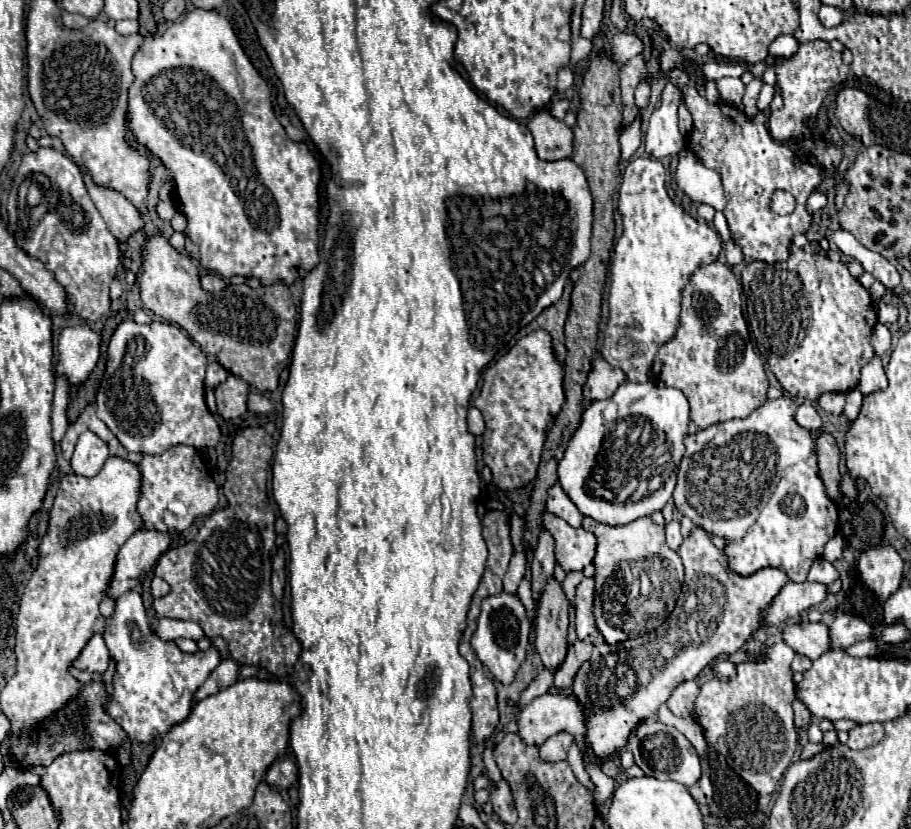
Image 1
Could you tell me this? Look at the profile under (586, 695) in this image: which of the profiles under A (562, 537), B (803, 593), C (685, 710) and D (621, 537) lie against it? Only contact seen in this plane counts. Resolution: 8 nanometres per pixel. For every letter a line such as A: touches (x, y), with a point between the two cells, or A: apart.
A: apart
B: touches (770, 603)
C: touches (677, 686)
D: touches (680, 590)

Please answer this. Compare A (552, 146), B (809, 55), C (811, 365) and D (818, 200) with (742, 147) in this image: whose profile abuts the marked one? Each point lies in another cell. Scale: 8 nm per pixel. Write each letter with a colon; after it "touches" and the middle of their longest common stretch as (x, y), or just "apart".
A: apart
B: touches (818, 166)
C: touches (770, 263)
D: touches (806, 202)

